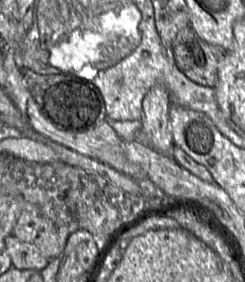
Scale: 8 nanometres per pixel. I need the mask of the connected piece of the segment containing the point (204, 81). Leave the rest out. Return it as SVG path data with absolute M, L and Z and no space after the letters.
M190 25L181 29L173 42L174 61L178 69L194 83L206 87L215 88L219 64L225 53L223 48L200 39Z

